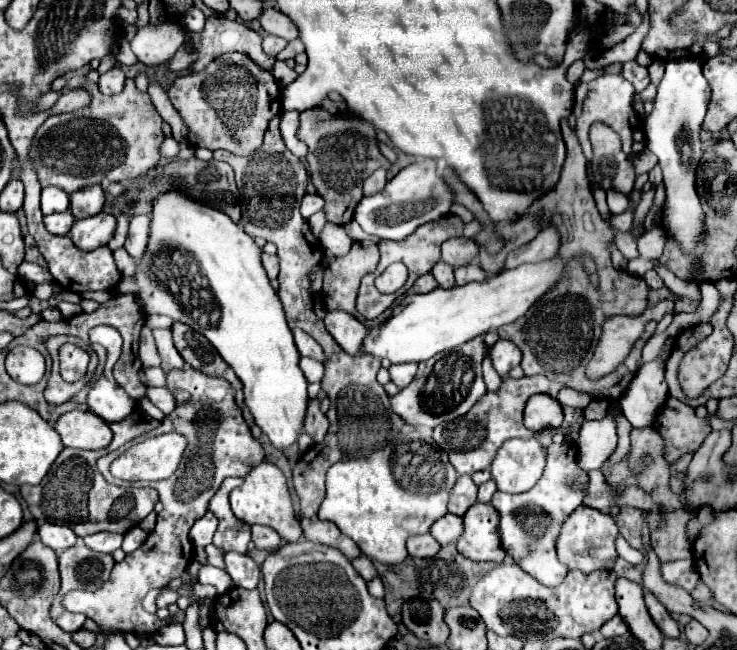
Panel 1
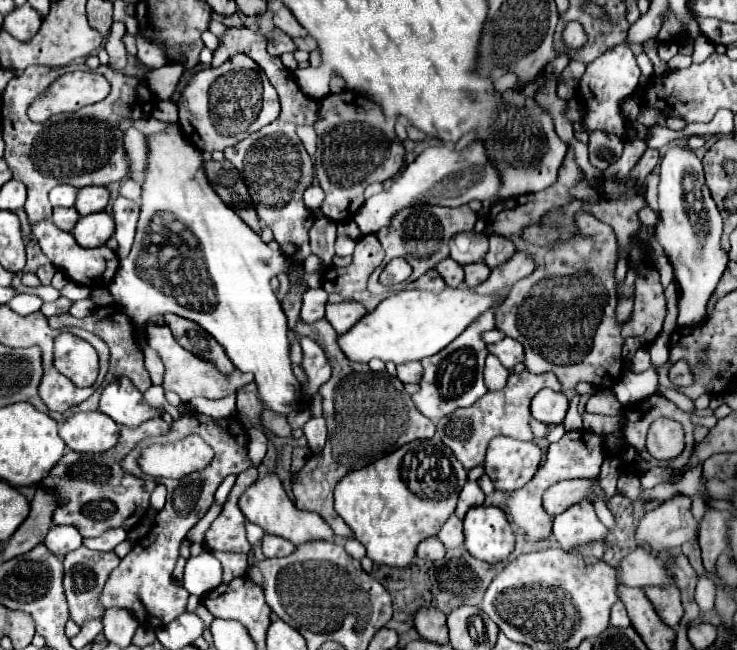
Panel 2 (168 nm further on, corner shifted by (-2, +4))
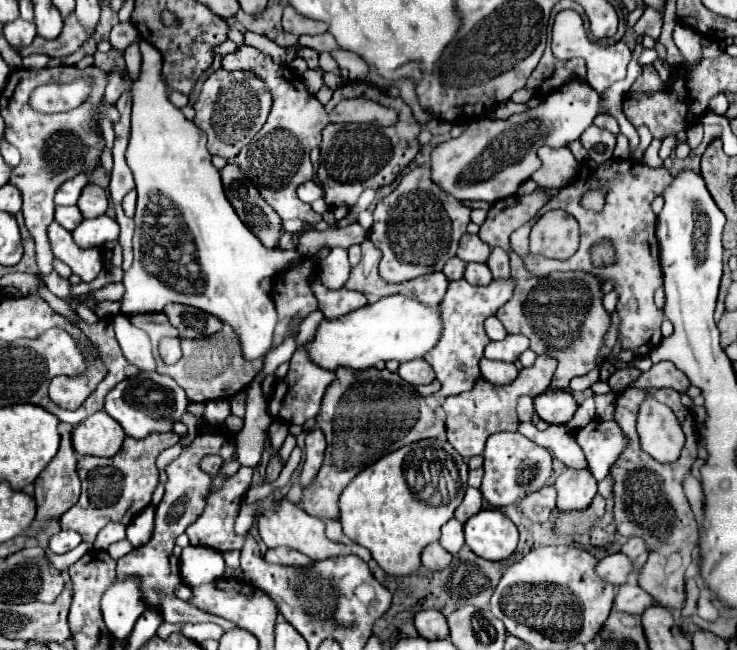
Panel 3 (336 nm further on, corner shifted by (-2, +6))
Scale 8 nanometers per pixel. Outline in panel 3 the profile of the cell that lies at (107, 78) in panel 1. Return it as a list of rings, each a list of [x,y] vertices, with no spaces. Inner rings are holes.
[[[120,22],[110,32],[110,44],[116,50],[124,50],[126,46],[130,46],[132,42],[138,42],[138,40],[140,40],[140,34],[130,22]]]

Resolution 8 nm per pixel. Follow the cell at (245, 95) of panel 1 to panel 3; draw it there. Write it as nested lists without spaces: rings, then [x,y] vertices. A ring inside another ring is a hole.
[[[220,68],[212,72],[202,86],[200,98],[194,104],[196,110],[194,124],[198,124],[200,130],[206,132],[208,150],[212,156],[234,158],[264,126],[270,106],[272,106],[272,96],[260,78],[256,78],[252,72],[242,72],[242,70],[228,72]]]

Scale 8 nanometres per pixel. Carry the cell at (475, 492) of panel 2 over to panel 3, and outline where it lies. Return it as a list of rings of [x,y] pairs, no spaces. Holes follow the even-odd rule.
[[[468,488],[464,494],[462,504],[456,508],[456,520],[458,522],[466,522],[468,518],[472,518],[474,514],[478,514],[482,510],[482,494],[478,488]]]

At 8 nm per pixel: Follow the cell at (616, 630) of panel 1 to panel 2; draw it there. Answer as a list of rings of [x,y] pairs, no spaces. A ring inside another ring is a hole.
[[[618,600],[614,606],[612,606],[610,626],[614,626],[614,628],[628,628],[628,626],[630,626],[630,618],[628,618],[626,608],[624,608],[624,604],[622,604],[620,600]]]

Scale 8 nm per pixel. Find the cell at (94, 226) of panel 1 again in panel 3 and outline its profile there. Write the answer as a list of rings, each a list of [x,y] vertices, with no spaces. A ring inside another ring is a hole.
[[[98,216],[92,220],[82,220],[80,226],[72,232],[74,242],[80,248],[100,248],[108,242],[118,240],[120,228],[112,216]]]

